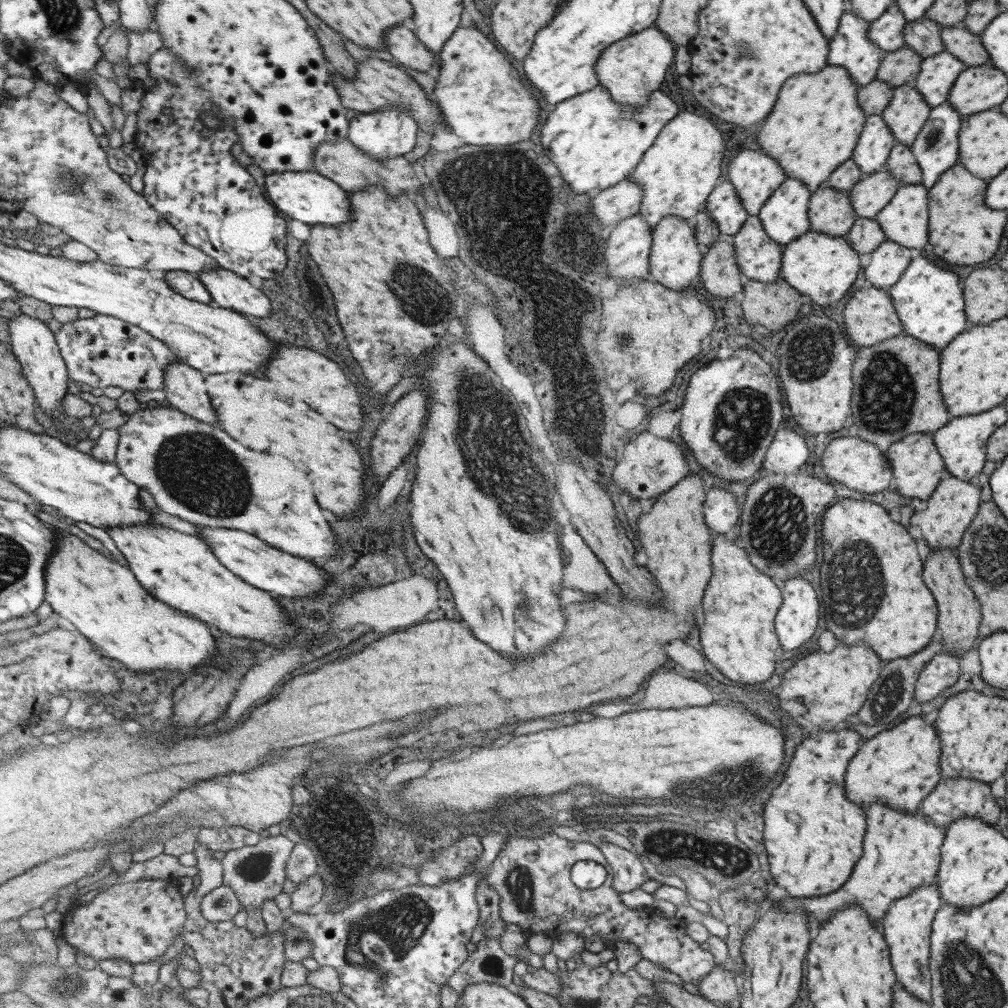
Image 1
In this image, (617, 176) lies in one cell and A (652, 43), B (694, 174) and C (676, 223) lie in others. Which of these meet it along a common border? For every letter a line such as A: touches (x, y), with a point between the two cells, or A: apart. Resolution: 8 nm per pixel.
A: touches (627, 104)
B: touches (653, 144)
C: apart

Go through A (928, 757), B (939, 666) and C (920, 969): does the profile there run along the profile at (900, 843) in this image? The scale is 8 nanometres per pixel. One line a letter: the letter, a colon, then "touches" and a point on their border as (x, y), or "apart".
A: touches (890, 807)
B: apart
C: touches (903, 895)

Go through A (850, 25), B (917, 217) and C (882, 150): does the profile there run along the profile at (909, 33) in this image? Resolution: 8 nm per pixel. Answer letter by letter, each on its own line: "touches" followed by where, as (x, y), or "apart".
A: apart
B: apart
C: apart

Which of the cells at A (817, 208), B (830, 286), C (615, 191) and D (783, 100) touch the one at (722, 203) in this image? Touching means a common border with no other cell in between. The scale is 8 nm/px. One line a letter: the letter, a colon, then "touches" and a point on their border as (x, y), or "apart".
A: apart
B: apart
C: apart
D: apart

